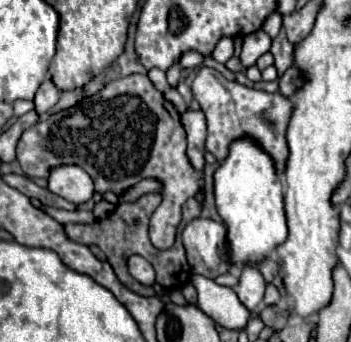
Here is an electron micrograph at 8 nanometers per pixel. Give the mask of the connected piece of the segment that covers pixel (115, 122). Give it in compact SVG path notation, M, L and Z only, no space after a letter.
M131 74L119 80L109 82L103 90L99 90L93 96L83 98L75 106L51 114L47 120L37 122L35 126L27 128L19 142L17 142L17 160L21 164L21 170L29 178L47 178L49 170L61 164L77 164L81 166L95 182L97 192L113 190L115 194L123 194L129 186L139 182L141 178L157 178L163 182L163 200L161 206L153 214L153 230L151 242L159 250L167 250L175 242L177 226L181 222L181 206L197 194L197 190L203 186L203 174L195 172L187 160L185 154L185 130L179 122L179 112L173 108L171 102L159 94L151 80L143 74Z

